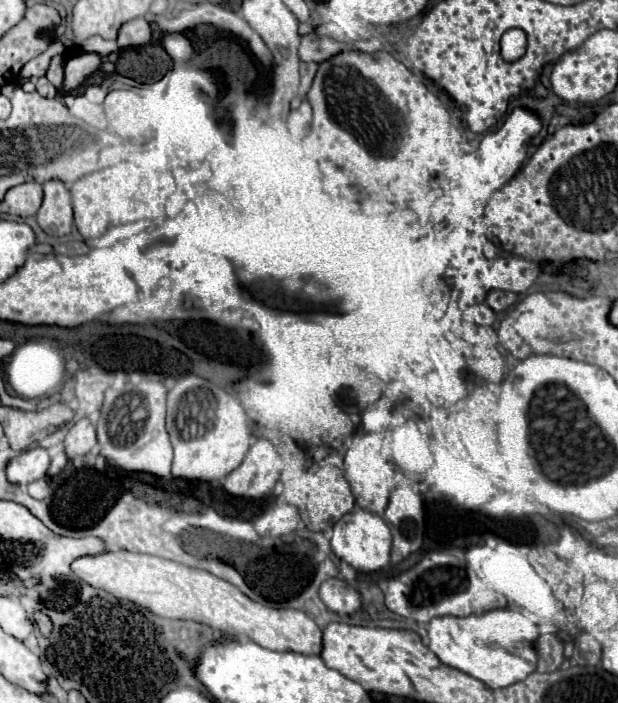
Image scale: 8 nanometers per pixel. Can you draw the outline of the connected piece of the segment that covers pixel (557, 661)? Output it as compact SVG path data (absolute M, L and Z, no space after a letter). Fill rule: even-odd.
M540 636L540 644L536 644L536 648L540 648L540 672L554 672L564 662L564 642L556 636Z

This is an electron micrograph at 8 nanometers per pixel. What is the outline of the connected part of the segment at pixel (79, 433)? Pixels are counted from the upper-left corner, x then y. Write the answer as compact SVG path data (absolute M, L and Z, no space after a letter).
M82 418L80 422L72 424L68 430L68 436L64 440L66 446L66 454L72 460L76 454L88 454L94 446L98 444L96 440L96 428L88 418Z

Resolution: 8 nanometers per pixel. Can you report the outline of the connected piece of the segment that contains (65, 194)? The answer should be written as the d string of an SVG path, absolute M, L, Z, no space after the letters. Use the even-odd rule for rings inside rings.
M44 182L44 202L36 214L40 228L50 236L66 236L72 230L70 192L64 182Z

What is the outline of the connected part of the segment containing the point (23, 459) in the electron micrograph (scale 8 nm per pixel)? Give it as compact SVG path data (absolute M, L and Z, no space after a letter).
M36 446L36 448L28 448L20 452L14 460L10 460L6 468L6 476L10 482L26 486L34 480L44 478L48 466L50 466L48 450L42 446Z

